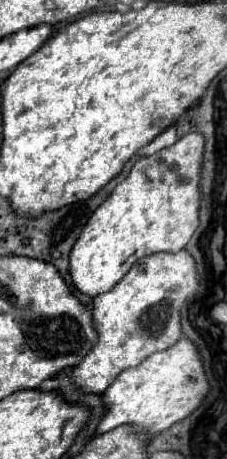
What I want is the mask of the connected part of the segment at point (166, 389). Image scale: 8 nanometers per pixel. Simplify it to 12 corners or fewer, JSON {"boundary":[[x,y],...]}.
{"boundary":[[190,339],[152,353],[104,391],[96,433],[162,433],[204,403]]}

